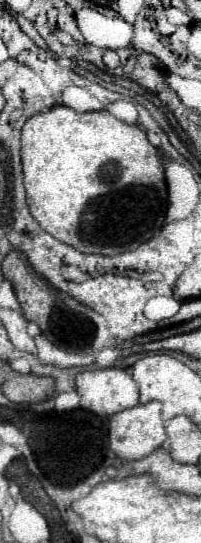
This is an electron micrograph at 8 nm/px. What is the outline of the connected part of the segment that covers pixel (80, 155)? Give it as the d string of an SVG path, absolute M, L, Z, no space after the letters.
M54 105L44 113L32 115L22 127L22 171L32 217L46 233L80 253L118 255L132 251L152 239L164 225L166 179L158 149L150 145L138 125L124 123L108 111L78 113L66 105Z

